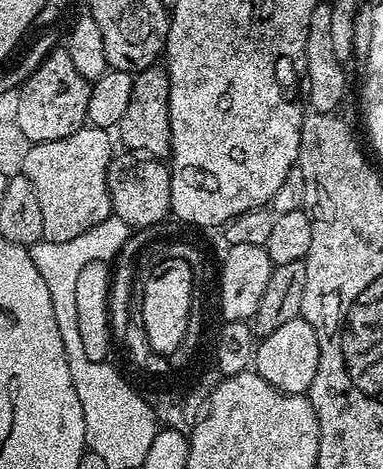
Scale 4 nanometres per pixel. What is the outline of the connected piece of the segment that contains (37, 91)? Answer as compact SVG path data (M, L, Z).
M55 48L41 62L41 66L25 80L22 85L23 93L18 94L17 120L22 135L32 140L65 141L74 132L84 129L88 122L88 105L92 91L89 79L84 78L73 68L68 59L68 51L64 48Z

